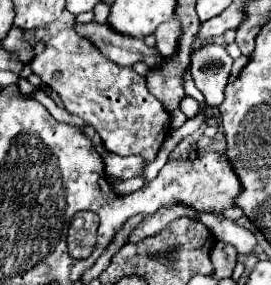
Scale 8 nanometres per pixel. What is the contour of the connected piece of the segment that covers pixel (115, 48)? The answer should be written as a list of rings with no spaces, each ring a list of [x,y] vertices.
[[[77,23],[75,31],[81,37],[87,37],[91,43],[101,47],[103,55],[121,66],[133,66],[137,62],[145,62],[149,67],[159,65],[159,51],[155,47],[147,47],[143,39],[133,39],[129,35],[121,35],[113,31],[109,25],[99,23]]]

